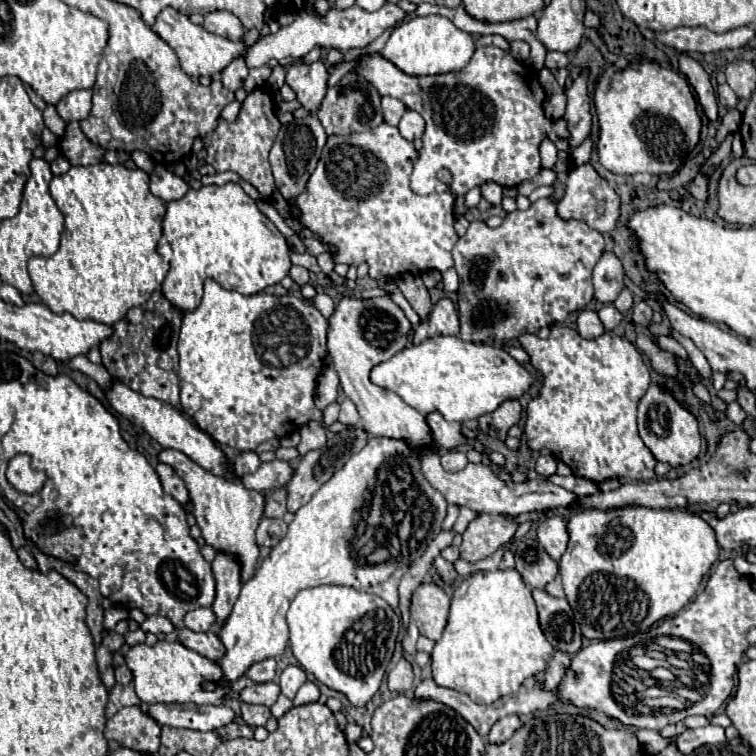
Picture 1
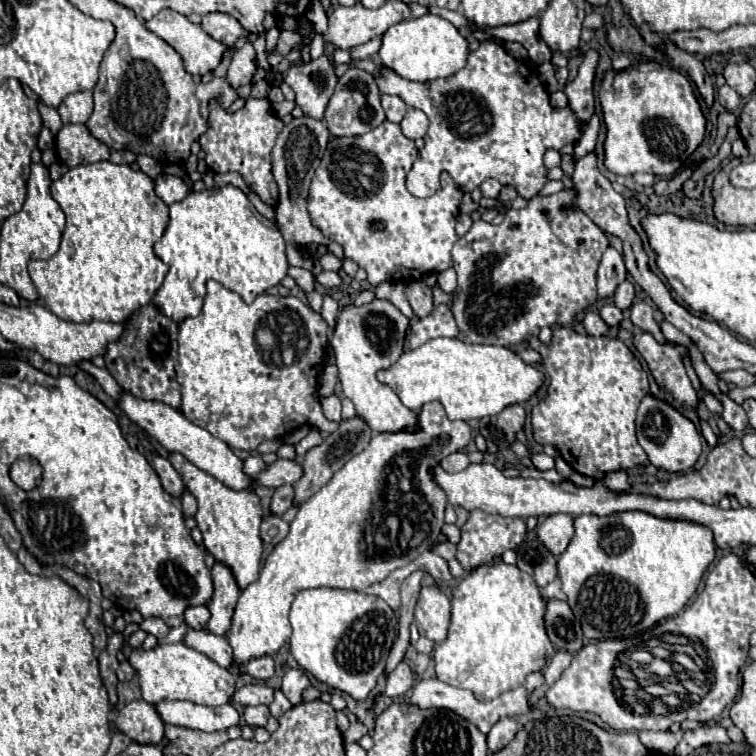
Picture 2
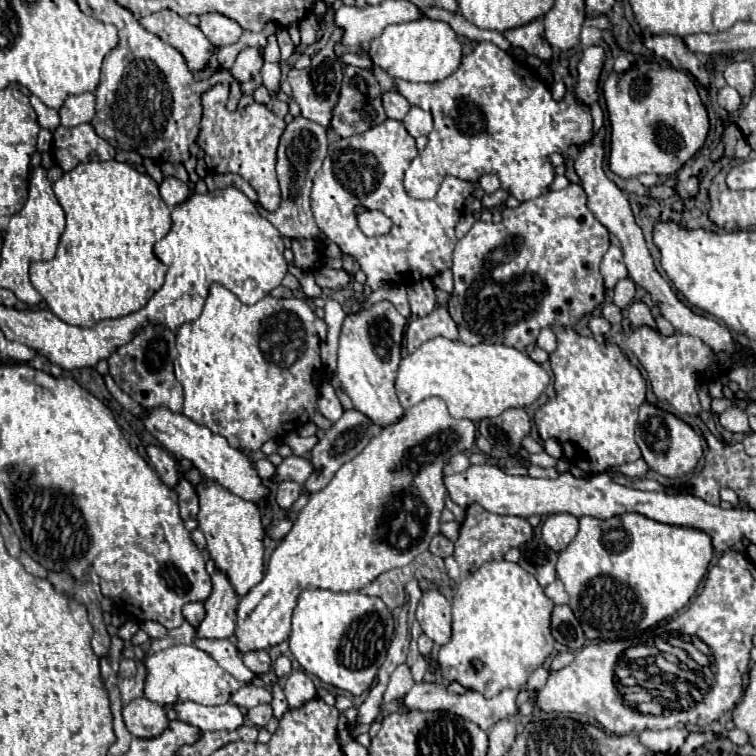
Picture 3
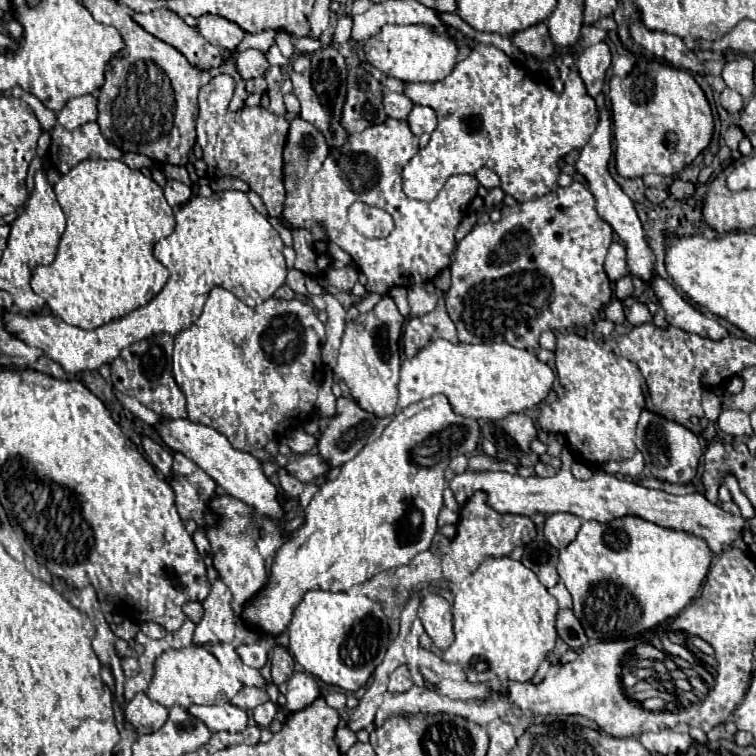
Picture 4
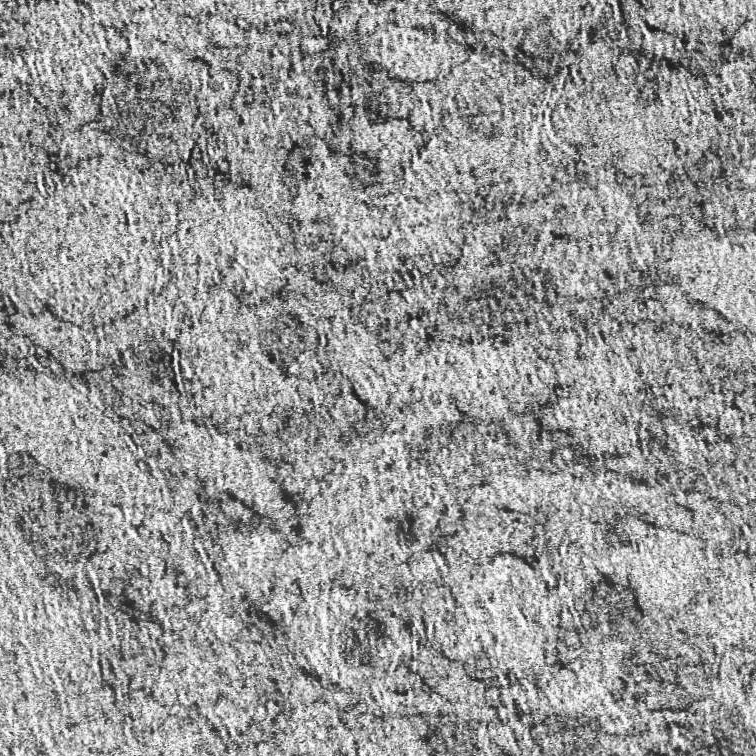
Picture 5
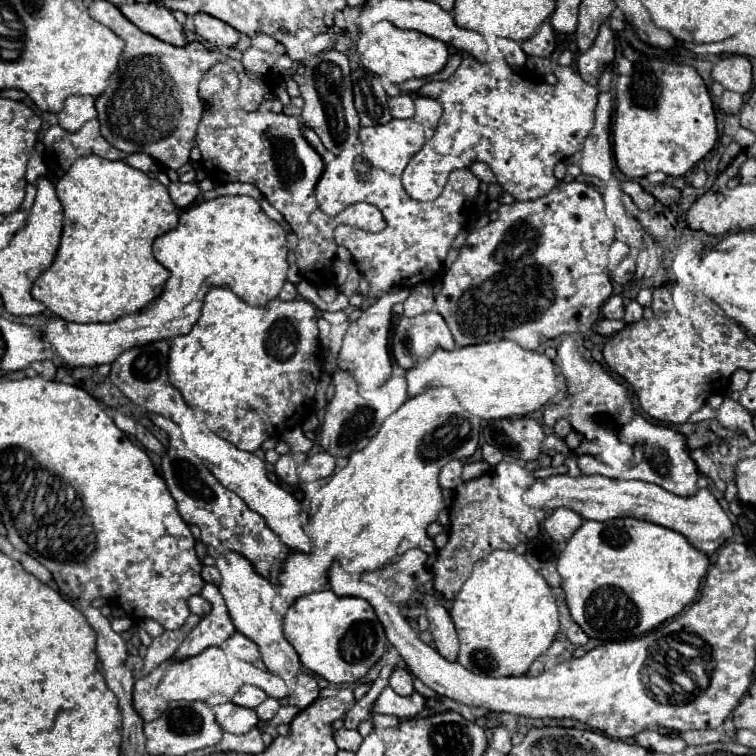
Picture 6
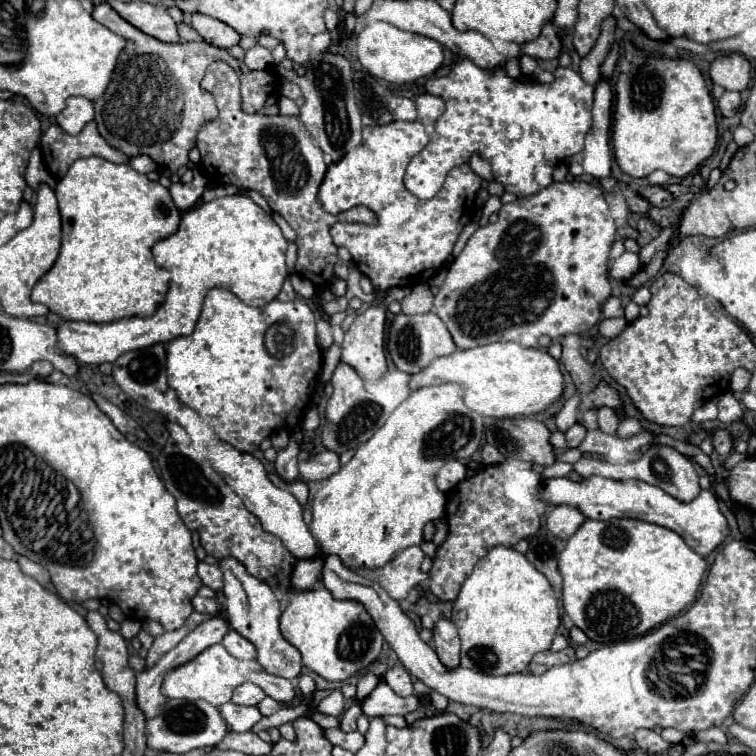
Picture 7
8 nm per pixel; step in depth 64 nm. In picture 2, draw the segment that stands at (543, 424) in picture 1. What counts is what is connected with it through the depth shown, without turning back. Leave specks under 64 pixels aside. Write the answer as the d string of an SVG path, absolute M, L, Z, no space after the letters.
M554 326L552 342L542 344L536 336L528 338L530 348L540 352L542 364L550 378L546 398L540 400L532 412L532 434L538 444L552 444L560 456L580 474L590 476L594 480L602 480L606 474L616 470L630 470L634 466L648 466L650 460L640 448L636 440L636 410L640 400L648 394L648 374L642 368L640 360L632 354L632 350L618 338L608 336L586 336L578 334L566 326Z

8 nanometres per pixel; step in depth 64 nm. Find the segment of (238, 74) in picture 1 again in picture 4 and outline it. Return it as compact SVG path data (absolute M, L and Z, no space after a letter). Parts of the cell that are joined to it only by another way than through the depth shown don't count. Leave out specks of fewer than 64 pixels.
M252 48L244 50L236 58L236 70L244 80L262 77L266 68L268 68L268 62L266 62L264 54L258 50L252 50Z

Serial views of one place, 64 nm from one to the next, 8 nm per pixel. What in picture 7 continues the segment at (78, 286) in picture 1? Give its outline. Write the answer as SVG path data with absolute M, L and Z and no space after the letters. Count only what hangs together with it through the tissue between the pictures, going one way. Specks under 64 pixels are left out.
M90 156L90 158L80 158L76 160L68 174L64 178L58 180L56 184L56 198L58 198L58 206L60 206L60 214L62 214L62 248L60 248L60 256L56 260L56 264L40 278L40 282L34 286L32 290L32 300L46 304L54 314L58 314L64 320L86 320L86 322L114 322L120 318L128 318L128 316L152 316L156 312L156 308L164 302L166 292L168 292L168 284L170 284L170 274L162 268L156 266L154 256L152 256L152 246L174 234L178 230L180 224L180 210L176 210L172 196L168 192L168 188L164 188L160 182L152 182L148 180L144 174L132 170L128 164L114 164L108 162L104 158L98 156Z

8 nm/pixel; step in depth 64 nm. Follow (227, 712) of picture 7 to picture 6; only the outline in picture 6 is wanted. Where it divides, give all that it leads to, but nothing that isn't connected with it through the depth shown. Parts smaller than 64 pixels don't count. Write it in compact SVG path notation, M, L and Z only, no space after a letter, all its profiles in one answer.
M232 702L218 704L212 710L214 710L214 716L216 716L216 722L222 726L224 732L244 734L250 728L258 726L258 722L260 722L254 708L240 708L240 706L232 704Z

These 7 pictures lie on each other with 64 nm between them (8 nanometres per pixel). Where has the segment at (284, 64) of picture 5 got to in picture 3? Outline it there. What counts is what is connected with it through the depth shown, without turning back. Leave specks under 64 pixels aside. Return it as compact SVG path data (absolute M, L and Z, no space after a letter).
M276 34L268 36L268 44L264 48L264 60L266 62L280 62L280 48L276 42Z

